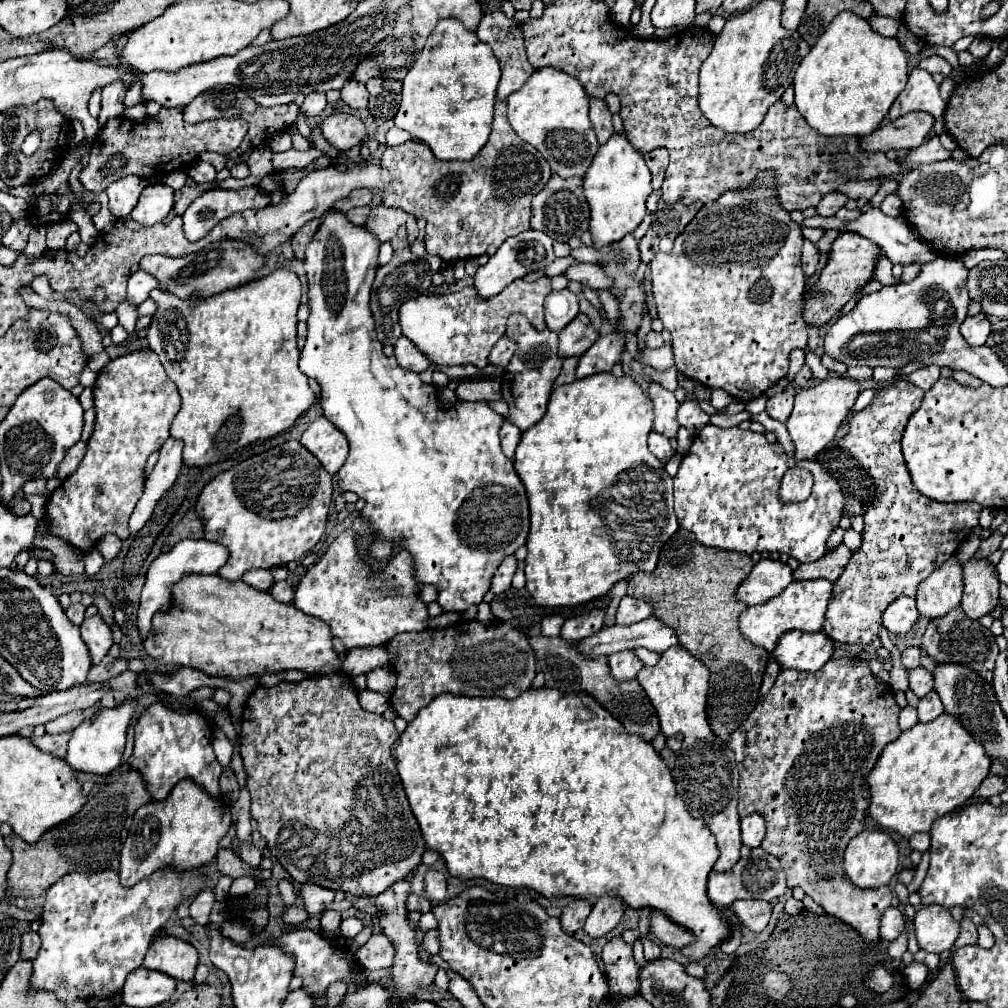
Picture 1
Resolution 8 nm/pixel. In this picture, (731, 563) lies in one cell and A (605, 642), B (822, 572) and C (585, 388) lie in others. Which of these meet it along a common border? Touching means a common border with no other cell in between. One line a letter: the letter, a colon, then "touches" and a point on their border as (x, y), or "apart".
A: touches (668, 626)
B: apart
C: touches (657, 560)

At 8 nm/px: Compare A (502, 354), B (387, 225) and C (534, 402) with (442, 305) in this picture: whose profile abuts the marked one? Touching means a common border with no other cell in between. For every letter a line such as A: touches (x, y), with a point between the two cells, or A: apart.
A: touches (493, 346)
B: apart
C: touches (528, 320)

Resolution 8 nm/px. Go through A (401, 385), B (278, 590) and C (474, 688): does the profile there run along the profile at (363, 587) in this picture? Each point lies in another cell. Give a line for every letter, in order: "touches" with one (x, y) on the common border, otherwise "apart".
A: touches (409, 555)
B: touches (294, 596)
C: touches (405, 632)

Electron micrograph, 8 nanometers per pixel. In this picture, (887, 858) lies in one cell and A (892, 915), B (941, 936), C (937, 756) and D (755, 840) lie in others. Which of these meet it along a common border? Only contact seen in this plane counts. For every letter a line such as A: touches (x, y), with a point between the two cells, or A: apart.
A: apart
B: apart
C: touches (882, 828)
D: apart

